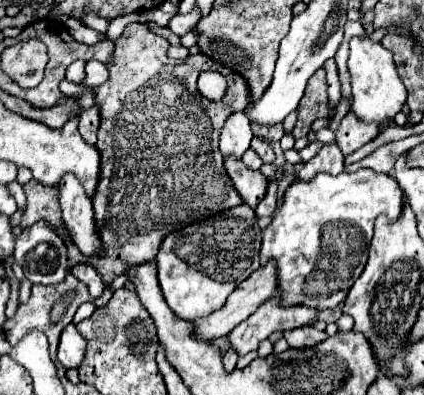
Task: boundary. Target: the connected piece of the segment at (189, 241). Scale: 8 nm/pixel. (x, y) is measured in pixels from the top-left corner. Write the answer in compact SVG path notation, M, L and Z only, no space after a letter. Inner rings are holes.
M247 203L193 223L189 233L169 233L155 257L157 279L171 311L185 321L207 317L221 309L231 291L259 267L261 227Z

